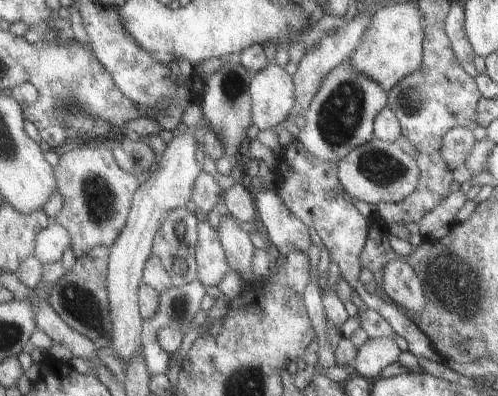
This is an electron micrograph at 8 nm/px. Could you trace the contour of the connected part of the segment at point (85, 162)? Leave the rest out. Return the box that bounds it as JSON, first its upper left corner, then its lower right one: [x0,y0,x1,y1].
[52,142,151,259]

